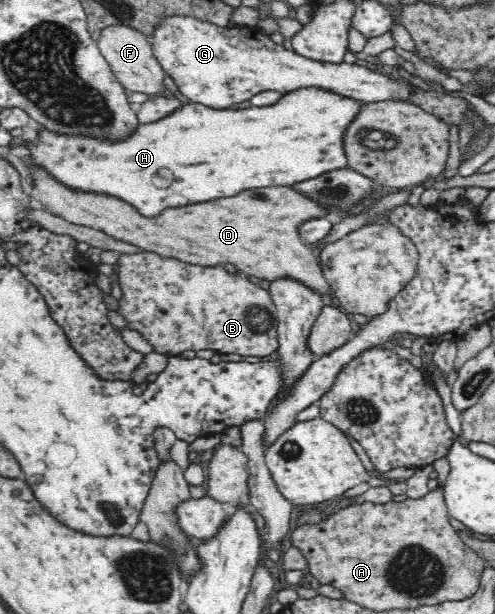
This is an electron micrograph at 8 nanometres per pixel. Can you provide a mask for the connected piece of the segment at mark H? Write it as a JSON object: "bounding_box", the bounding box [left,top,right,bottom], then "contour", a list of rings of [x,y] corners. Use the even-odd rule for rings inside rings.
{"bounding_box":[25,88,359,218],"contour":[[[308,88],[287,93],[273,106],[251,106],[241,110],[217,110],[199,103],[182,103],[155,122],[139,123],[127,138],[109,140],[89,134],[59,134],[45,127],[36,130],[33,142],[25,142],[27,167],[45,170],[55,182],[73,192],[105,194],[131,204],[145,218],[157,218],[167,208],[181,208],[215,198],[237,196],[239,192],[265,186],[295,186],[323,172],[347,167],[342,136],[358,111],[359,102]]]}

